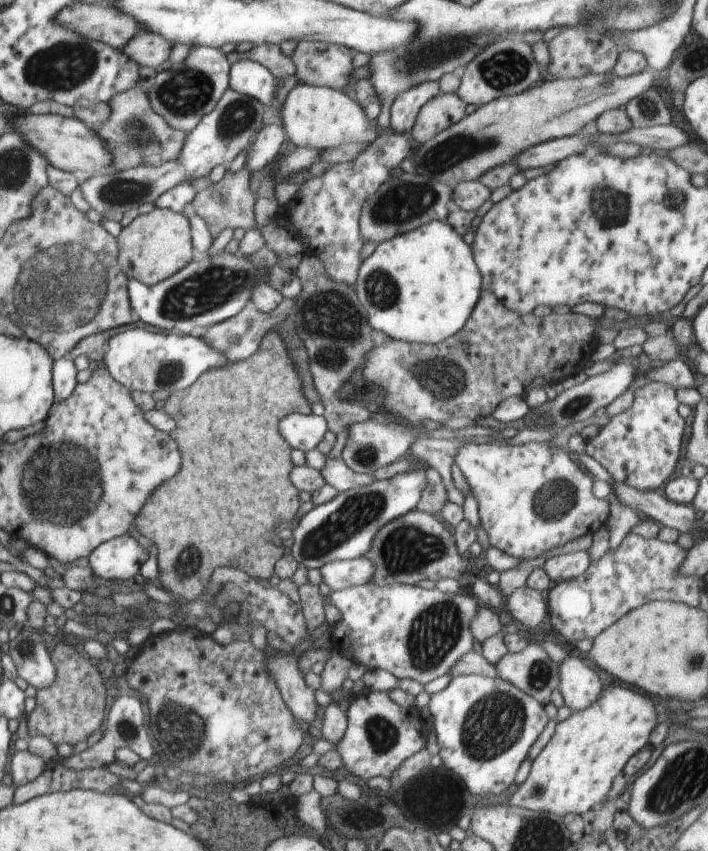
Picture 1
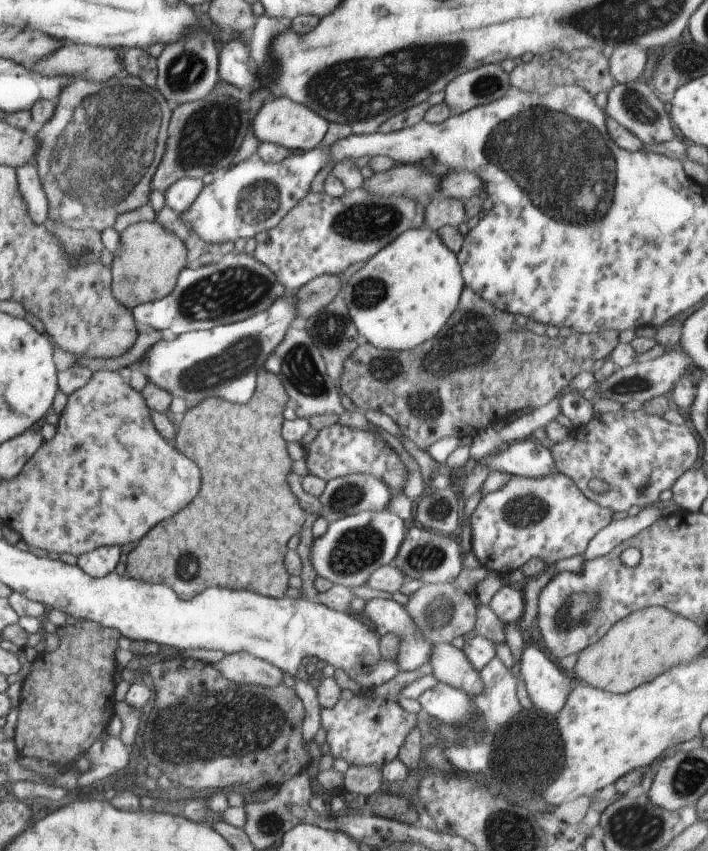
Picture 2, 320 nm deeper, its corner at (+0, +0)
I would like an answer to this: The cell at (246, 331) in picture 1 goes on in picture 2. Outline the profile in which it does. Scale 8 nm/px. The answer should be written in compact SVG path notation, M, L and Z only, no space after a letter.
M336 274L334 276L323 275L310 280L294 292L298 316L302 318L312 316L316 310L328 306L343 288L340 275Z

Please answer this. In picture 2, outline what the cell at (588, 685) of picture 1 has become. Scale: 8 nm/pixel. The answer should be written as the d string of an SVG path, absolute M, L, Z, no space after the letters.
M536 646L524 649L515 673L522 674L534 707L548 715L556 716L566 706L575 683Z

